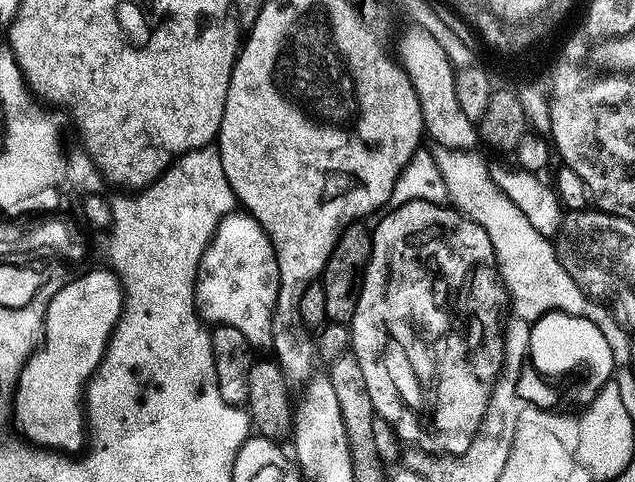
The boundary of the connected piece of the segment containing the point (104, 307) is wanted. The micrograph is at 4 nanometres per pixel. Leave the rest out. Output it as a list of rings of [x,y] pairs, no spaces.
[[[104,268],[84,272],[77,280],[62,285],[48,296],[42,343],[18,377],[24,388],[16,388],[20,393],[20,417],[24,419],[24,427],[37,440],[64,445],[79,443],[80,419],[76,404],[82,395],[80,380],[91,380],[96,373],[124,305],[120,279],[115,272]]]

